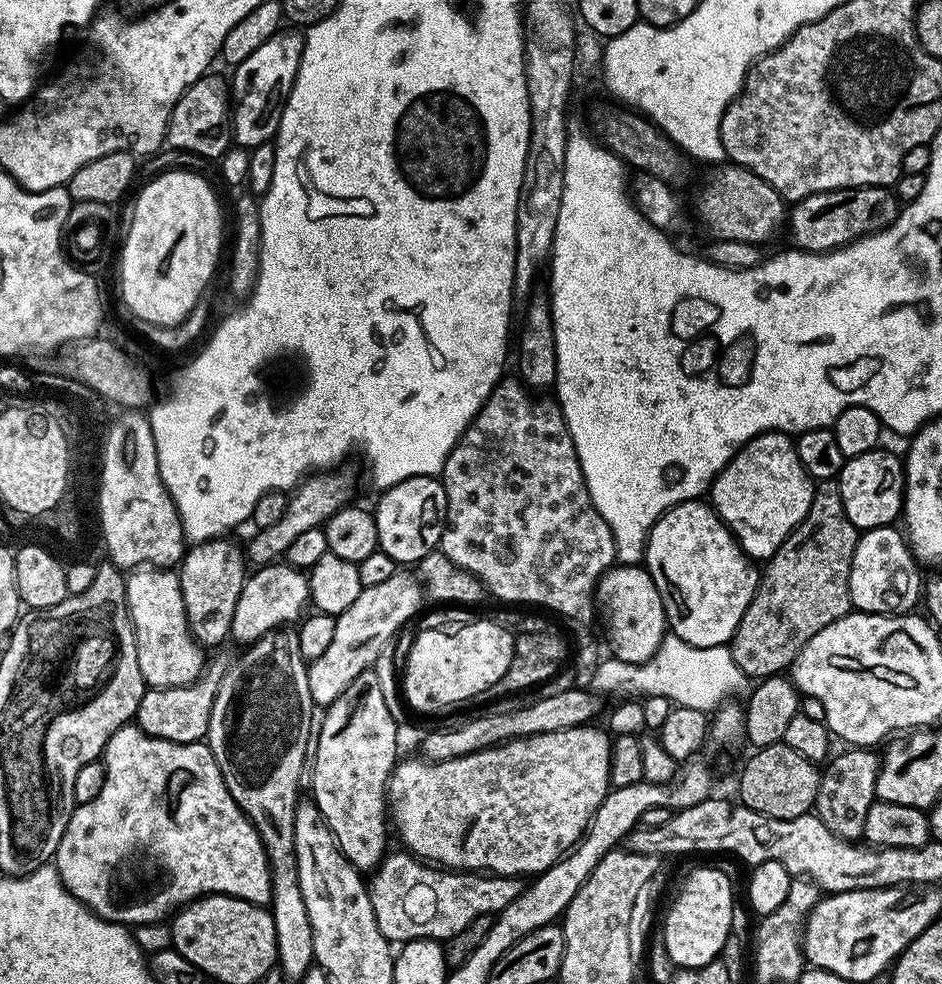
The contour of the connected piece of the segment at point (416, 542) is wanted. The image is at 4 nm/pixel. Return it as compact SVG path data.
M415 476L406 478L394 486L383 489L379 493L380 501L374 507L376 525L378 526L378 548L386 553L400 566L416 566L426 554L437 551L444 533L444 525L448 518L448 503L443 483L434 476Z

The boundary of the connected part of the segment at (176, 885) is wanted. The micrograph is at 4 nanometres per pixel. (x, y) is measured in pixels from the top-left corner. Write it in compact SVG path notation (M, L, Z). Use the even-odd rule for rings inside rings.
M134 722L123 724L120 729L111 736L106 742L102 753L104 761L104 769L106 770L106 782L99 792L98 798L94 798L94 802L86 802L85 804L77 804L72 810L72 817L66 826L66 830L62 834L62 842L58 846L54 857L54 867L56 873L60 875L60 881L64 883L66 889L71 896L78 898L88 908L92 909L97 916L101 916L103 920L113 920L116 924L125 926L133 926L132 924L152 924L155 920L160 920L164 915L175 913L177 909L186 904L191 904L194 900L199 900L202 896L218 895L218 896L237 896L240 900L245 900L251 904L261 906L267 905L272 899L272 870L268 866L268 853L264 850L264 843L260 841L260 835L257 834L254 825L246 826L246 822L242 824L242 848L232 848L228 842L230 838L236 836L216 836L214 830L210 830L210 824L216 824L218 814L214 814L212 806L214 806L214 796L222 796L227 788L222 788L223 778L222 770L212 766L212 751L208 748L207 743L197 742L194 744L179 744L178 742L170 742L162 738L154 738L150 734L146 734ZM176 768L184 768L184 770L208 770L208 772L216 772L216 792L212 788L206 786L206 790L210 792L202 792L204 786L198 784L198 792L196 792L196 800L170 800L170 770Z

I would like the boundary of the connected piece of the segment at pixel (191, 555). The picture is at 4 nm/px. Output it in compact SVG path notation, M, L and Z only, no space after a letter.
M232 538L201 540L193 543L185 551L184 559L178 565L178 575L182 586L182 602L186 606L188 625L192 638L201 646L220 644L229 639L234 622L234 606L238 606L238 594L246 579L244 564L246 552Z

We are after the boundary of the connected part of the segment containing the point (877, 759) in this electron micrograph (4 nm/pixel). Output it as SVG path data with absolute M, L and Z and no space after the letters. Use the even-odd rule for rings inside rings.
M855 746L844 751L848 752L837 751L823 765L814 814L831 832L844 840L856 842L864 834L866 810L870 810L872 801L876 799L876 779L880 773L881 757L877 753L875 756L875 751Z

